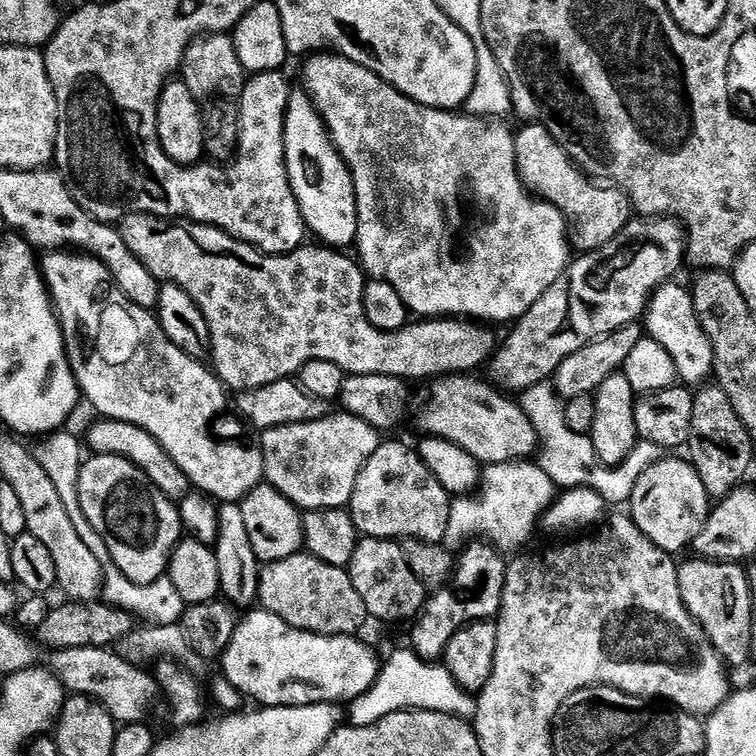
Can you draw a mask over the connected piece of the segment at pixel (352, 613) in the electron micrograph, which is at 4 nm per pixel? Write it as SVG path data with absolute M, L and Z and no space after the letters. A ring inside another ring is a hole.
M307 550L282 558L261 571L258 604L263 611L278 614L278 618L298 630L323 636L356 636L359 628L370 620L348 577L348 569L330 566L330 562L314 558Z

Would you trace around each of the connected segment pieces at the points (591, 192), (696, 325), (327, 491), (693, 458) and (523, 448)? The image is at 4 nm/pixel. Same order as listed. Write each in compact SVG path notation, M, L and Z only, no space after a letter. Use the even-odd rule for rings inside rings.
M525 123L525 128L514 136L516 169L528 192L552 204L564 216L564 223L568 225L569 245L577 253L593 252L606 246L610 238L628 225L630 201L627 195L615 186L601 186L593 182L576 167L572 157L548 133L543 123L530 123Z
M669 282L663 284L648 301L646 309L646 332L653 340L670 354L676 367L677 377L685 385L700 386L704 380L713 375L712 371L712 344L708 341L708 335L704 333L704 327L700 325L700 319L696 316L696 311L692 305L692 293L687 287ZM685 380L685 381L684 381ZM704 380L704 381L703 381Z
M343 410L337 413L321 420L266 428L259 433L264 480L301 510L345 507L352 498L362 466L382 443L381 433L362 422L362 418L354 418Z
M719 386L708 387L701 387L692 398L692 425L686 445L686 456L696 467L709 497L719 502L743 481L740 479L747 474L748 467L752 464L754 441L750 438L746 426L742 426L724 391Z
M453 374L436 388L436 397L428 404L428 428L433 437L443 438L457 444L466 450L481 465L508 464L511 460L524 460L535 453L538 448L538 433L532 425L532 420L524 413L523 407L503 396L503 391L497 390L491 383L483 384L480 380L472 380L468 374Z

